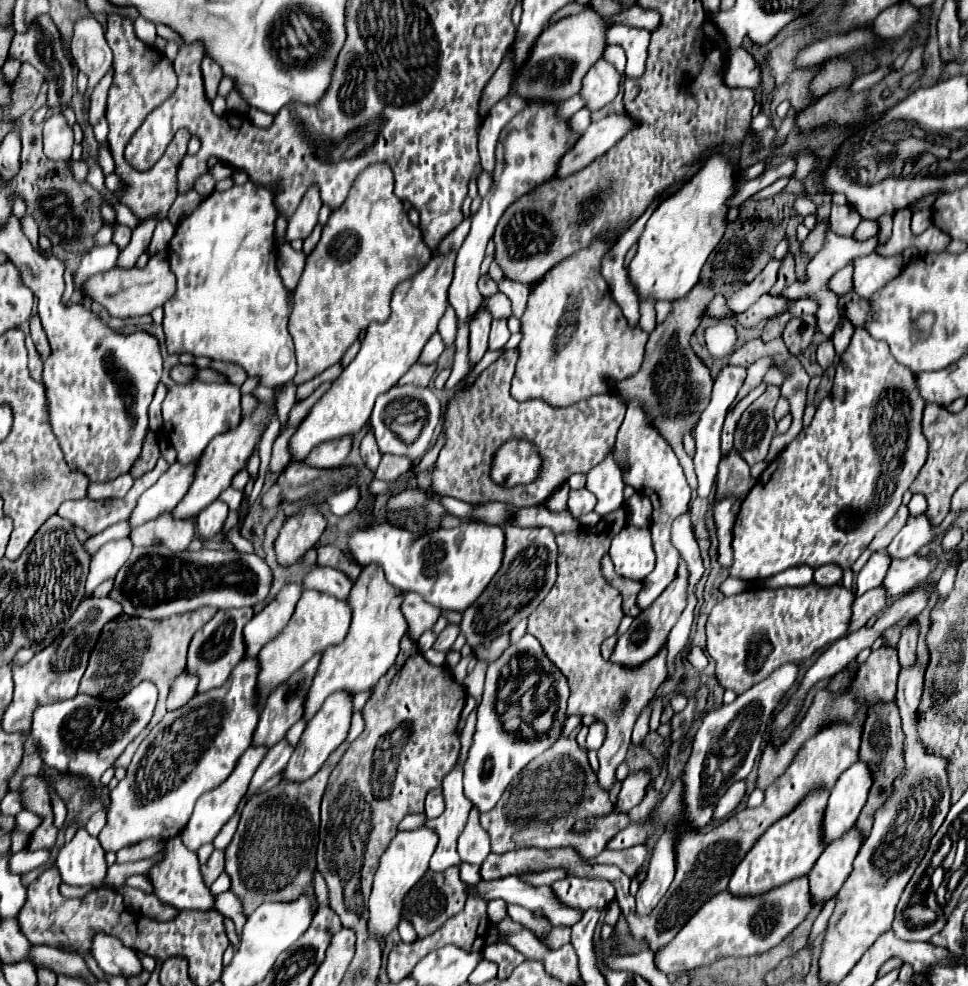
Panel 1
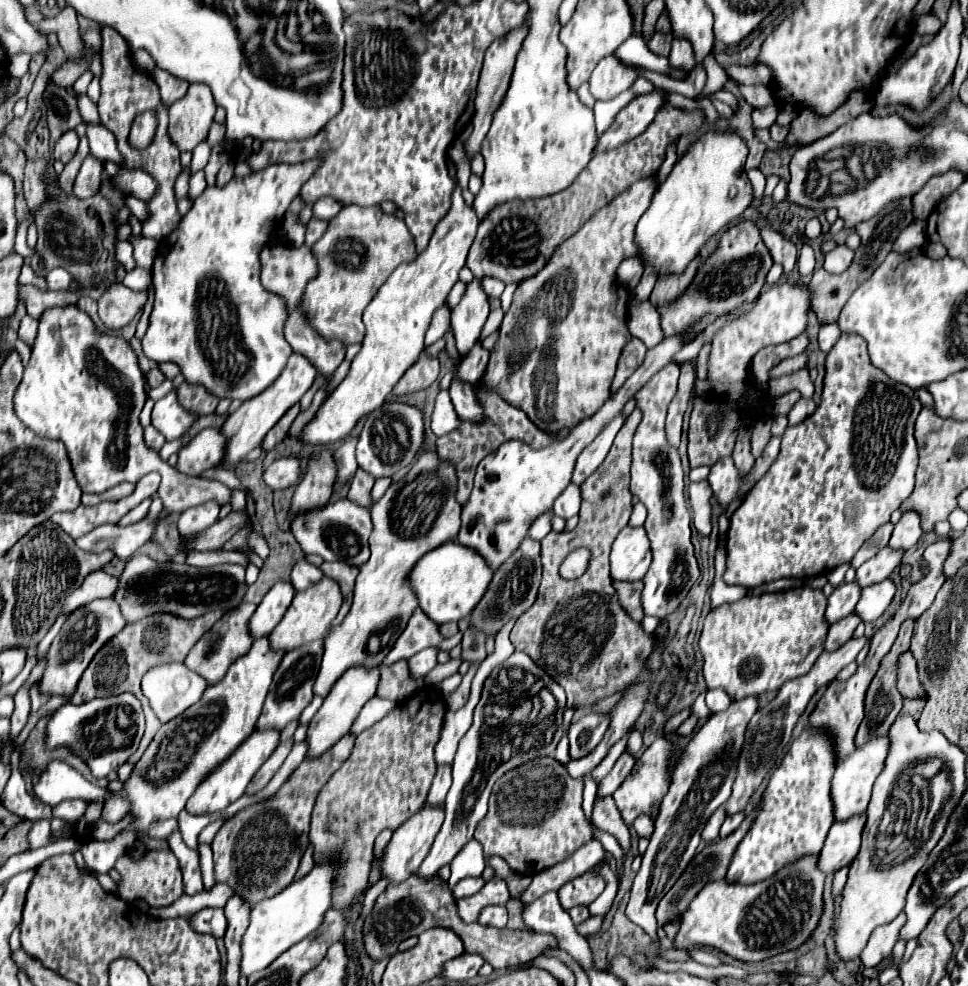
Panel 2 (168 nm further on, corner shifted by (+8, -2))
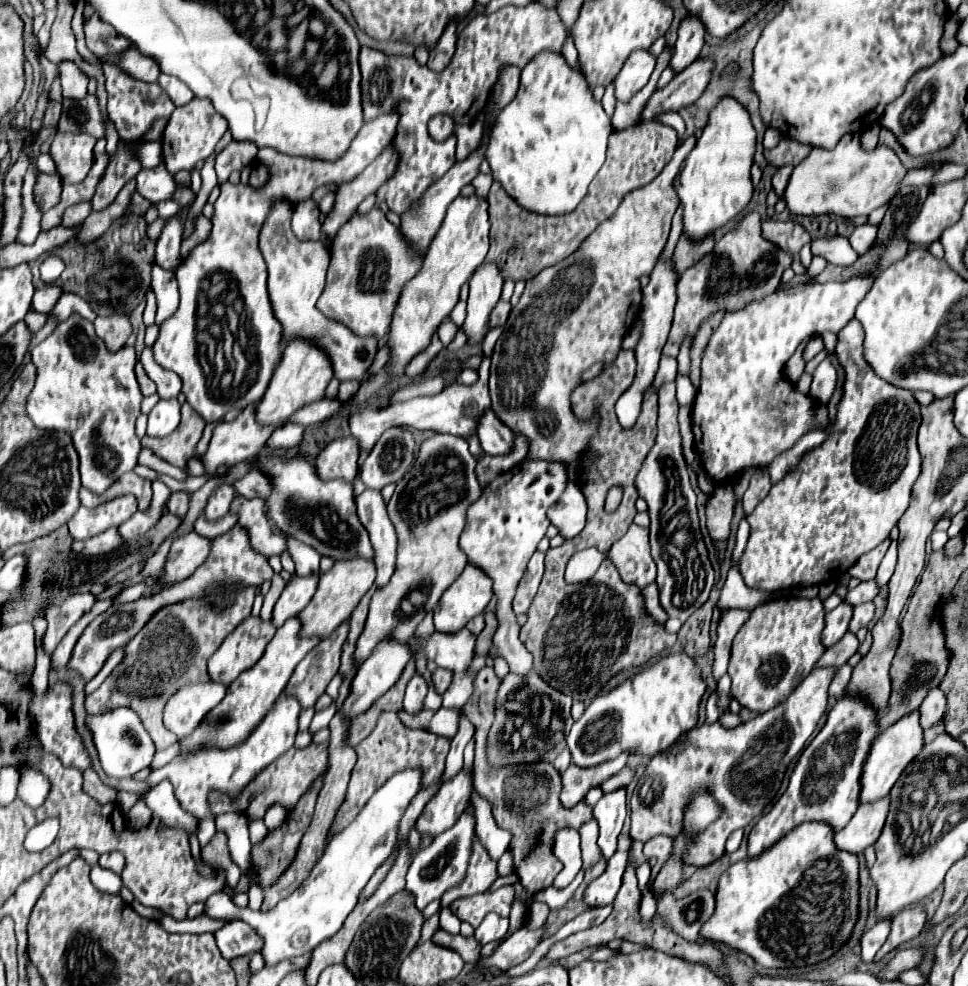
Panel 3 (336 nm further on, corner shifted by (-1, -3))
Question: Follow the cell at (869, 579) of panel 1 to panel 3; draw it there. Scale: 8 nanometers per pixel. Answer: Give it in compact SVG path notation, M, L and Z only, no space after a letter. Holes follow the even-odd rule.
M841 602L835 610L827 612L825 616L825 630L823 630L823 644L829 648L833 646L849 628L849 618L853 614L853 606L849 606L849 602Z

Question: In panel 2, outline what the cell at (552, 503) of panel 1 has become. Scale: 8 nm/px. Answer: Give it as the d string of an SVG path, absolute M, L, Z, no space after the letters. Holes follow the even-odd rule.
M552 511L544 513L544 517L540 517L540 521L536 521L536 525L532 527L532 531L530 531L530 539L534 539L534 541L542 541L542 537L544 537L546 533L552 531L552 527L550 527L550 519L552 519Z

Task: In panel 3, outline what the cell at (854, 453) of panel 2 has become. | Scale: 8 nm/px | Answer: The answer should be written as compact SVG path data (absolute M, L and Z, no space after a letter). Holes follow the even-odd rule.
M857 320L847 322L839 332L835 354L845 370L845 382L837 418L825 428L829 438L817 446L817 450L809 450L809 454L801 458L801 464L797 464L797 470L789 470L783 480L773 484L767 498L747 516L751 536L741 556L741 576L751 588L775 592L837 582L861 554L889 538L891 528L899 522L911 502L913 484L921 474L921 454L917 448L921 406L911 390L897 388L873 374L873 368L863 358L863 336Z

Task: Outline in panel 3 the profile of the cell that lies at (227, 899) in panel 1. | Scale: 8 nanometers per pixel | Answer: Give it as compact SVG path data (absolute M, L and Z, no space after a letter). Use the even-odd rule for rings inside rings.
M253 882L249 886L249 892L247 894L249 894L249 908L251 910L259 910L261 904L263 904L263 890L261 890L261 886L257 882Z

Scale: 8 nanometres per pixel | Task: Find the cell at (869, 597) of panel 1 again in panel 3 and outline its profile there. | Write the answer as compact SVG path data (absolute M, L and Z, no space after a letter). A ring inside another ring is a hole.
M845 634L841 638L841 642L833 644L831 648L825 650L825 654L819 658L817 662L817 668L823 668L823 666L843 666L855 652L857 652L857 646L859 646L859 640L855 634Z

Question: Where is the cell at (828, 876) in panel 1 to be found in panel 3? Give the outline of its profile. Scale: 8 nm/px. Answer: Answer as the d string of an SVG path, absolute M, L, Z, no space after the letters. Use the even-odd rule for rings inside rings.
M881 798L873 804L861 804L851 822L835 834L835 846L851 854L861 854L879 838L887 818L887 808L889 798Z

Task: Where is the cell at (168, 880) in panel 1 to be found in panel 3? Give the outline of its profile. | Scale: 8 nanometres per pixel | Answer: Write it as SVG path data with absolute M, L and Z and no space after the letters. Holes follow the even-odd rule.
M243 920L227 922L223 928L219 928L215 932L215 938L217 938L217 946L219 946L221 954L227 960L261 950L259 934L255 934L255 930Z

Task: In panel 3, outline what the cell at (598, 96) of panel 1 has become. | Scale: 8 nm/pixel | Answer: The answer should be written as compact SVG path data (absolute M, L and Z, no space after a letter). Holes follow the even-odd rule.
M647 50L633 52L613 80L615 98L619 102L629 102L631 96L647 84L653 68L655 68L655 56L651 56Z

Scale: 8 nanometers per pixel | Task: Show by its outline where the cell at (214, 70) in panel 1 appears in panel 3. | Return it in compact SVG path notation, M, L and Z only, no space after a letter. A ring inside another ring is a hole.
M193 98L185 106L177 106L171 114L167 128L163 132L163 162L171 174L179 170L193 170L199 160L205 160L221 140L227 130L225 118L213 110L213 104L207 98Z

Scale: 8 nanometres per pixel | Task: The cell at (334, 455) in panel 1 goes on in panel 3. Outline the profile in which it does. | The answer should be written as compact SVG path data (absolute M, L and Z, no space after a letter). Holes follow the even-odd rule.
M251 470L249 474L245 474L241 480L235 482L235 490L237 494L245 496L245 498L267 498L271 494L271 482L267 474L261 474L259 470Z

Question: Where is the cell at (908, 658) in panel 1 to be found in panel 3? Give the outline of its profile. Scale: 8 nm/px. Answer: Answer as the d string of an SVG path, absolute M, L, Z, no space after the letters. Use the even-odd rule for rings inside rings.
M931 688L929 694L925 696L923 704L919 706L921 712L921 726L929 728L931 724L943 720L945 714L945 694L939 688Z

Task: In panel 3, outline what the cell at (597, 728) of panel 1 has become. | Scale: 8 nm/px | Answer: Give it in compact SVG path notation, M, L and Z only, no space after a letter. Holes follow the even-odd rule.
M683 652L661 658L655 666L645 668L615 690L599 694L585 708L583 716L573 724L567 736L573 764L589 768L619 756L623 750L657 754L669 748L679 734L695 726L699 700L705 694L705 688L707 684L693 658Z

